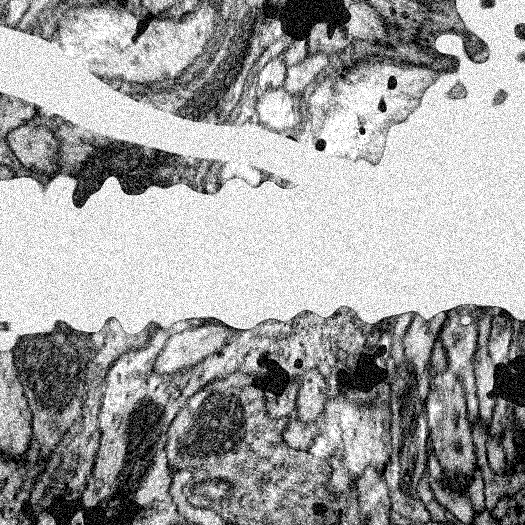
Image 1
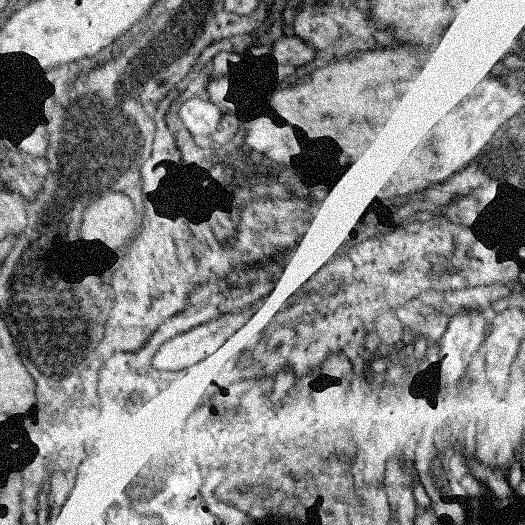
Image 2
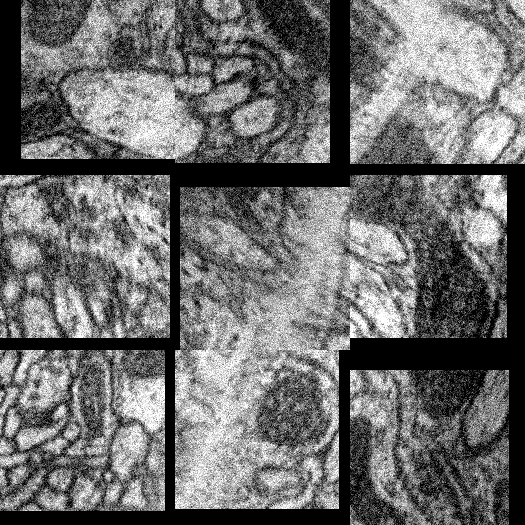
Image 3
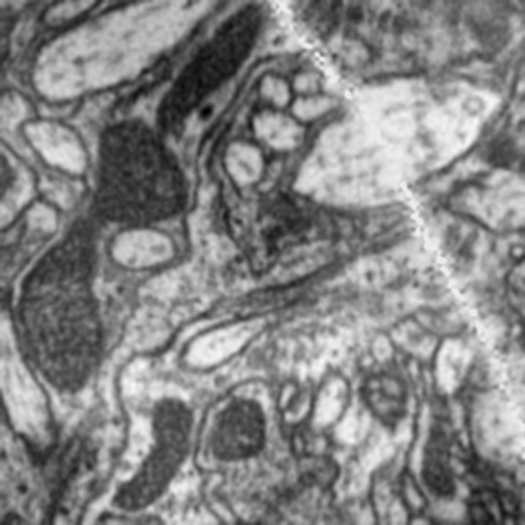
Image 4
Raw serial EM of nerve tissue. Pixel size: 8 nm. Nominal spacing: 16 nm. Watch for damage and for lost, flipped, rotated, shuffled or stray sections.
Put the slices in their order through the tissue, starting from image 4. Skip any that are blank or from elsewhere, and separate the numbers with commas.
4, 2, 1, 3

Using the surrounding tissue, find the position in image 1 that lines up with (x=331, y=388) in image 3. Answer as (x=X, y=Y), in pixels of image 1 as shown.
(x=186, y=407)

